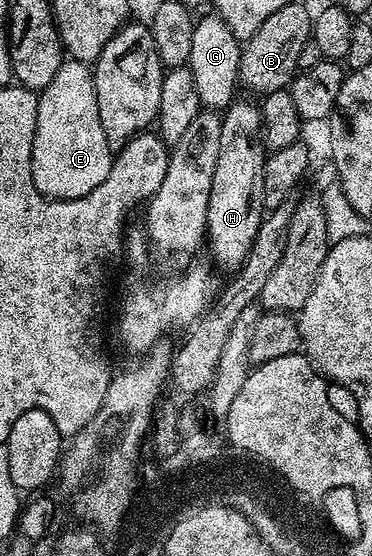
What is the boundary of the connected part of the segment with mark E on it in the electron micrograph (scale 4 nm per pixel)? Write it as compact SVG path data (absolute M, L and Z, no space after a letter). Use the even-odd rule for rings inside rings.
M71 57L54 73L50 85L38 95L38 125L32 142L32 176L40 195L48 199L84 199L86 193L108 182L114 149L102 133L102 117L98 117L98 93L94 89L93 68Z

